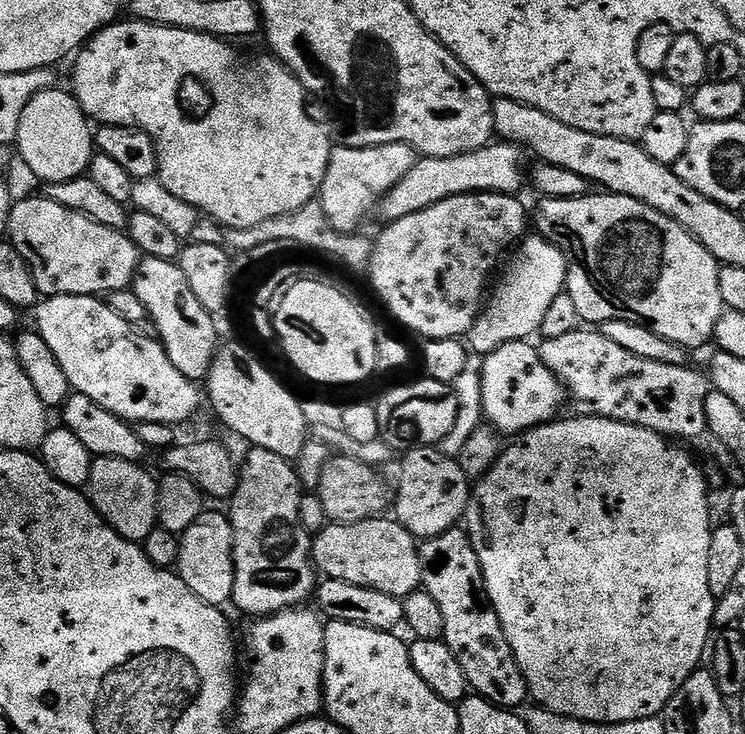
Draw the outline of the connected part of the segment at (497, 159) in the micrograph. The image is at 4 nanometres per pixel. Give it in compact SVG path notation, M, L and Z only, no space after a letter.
M493 142L486 148L479 148L470 154L458 154L454 158L426 156L417 159L416 165L410 170L410 174L406 174L406 178L402 178L402 182L381 200L378 216L381 216L384 222L401 220L410 214L418 214L418 210L433 208L435 204L442 202L446 198L454 198L471 192L501 192L507 196L519 193L521 191L519 188L526 184L524 156L526 157L525 149L519 148L516 144Z

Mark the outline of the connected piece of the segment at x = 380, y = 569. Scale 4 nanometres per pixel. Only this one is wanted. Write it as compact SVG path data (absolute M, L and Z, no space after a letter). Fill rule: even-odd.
M395 518L363 520L357 524L328 523L322 531L315 533L312 562L321 577L382 590L382 594L401 598L421 591L424 583L420 544Z

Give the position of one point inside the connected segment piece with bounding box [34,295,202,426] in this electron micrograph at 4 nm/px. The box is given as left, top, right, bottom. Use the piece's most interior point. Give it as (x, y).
(108, 361)

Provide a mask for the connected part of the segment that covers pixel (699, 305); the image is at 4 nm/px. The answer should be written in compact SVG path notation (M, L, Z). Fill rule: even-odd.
M600 194L604 196L579 196L578 198L562 198L561 200L541 199L540 209L534 212L534 224L538 227L539 235L549 240L554 247L562 250L562 254L568 260L568 282L566 292L574 300L577 307L579 319L588 326L601 326L611 320L621 320L622 322L632 323L634 326L644 327L652 331L658 338L665 339L666 342L674 343L678 347L691 350L700 348L703 344L711 345L716 335L718 318L726 311L722 302L722 290L718 290L718 278L720 277L721 265L712 257L710 250L702 246L702 242L694 239L689 232L678 222L674 222L670 216L646 206L629 196L617 196L615 194Z

